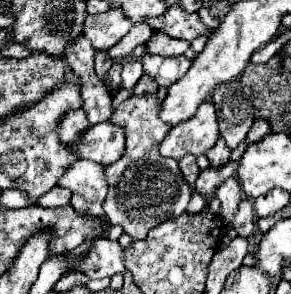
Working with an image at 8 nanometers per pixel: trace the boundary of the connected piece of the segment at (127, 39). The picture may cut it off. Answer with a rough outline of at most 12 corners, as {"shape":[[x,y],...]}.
{"shape":[[144,22],[108,50],[112,58],[126,58],[136,46],[146,44],[154,30]]}

